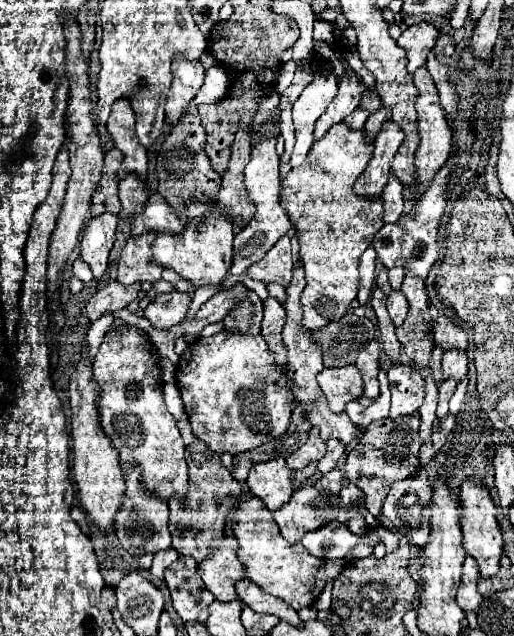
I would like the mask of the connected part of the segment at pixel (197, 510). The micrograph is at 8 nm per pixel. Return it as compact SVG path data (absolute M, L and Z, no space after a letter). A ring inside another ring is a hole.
M195 439L185 451L189 467L189 491L185 501L169 501L169 531L173 537L173 549L181 555L191 555L195 561L203 561L209 555L209 545L215 539L225 537L225 517L233 509L233 499L239 499L241 485L231 477L231 471L223 467L221 459L209 453L209 447Z

